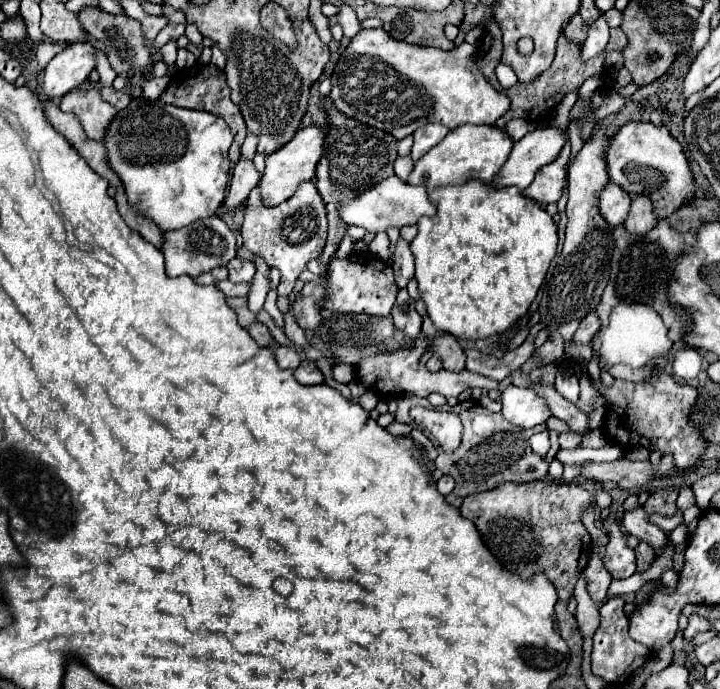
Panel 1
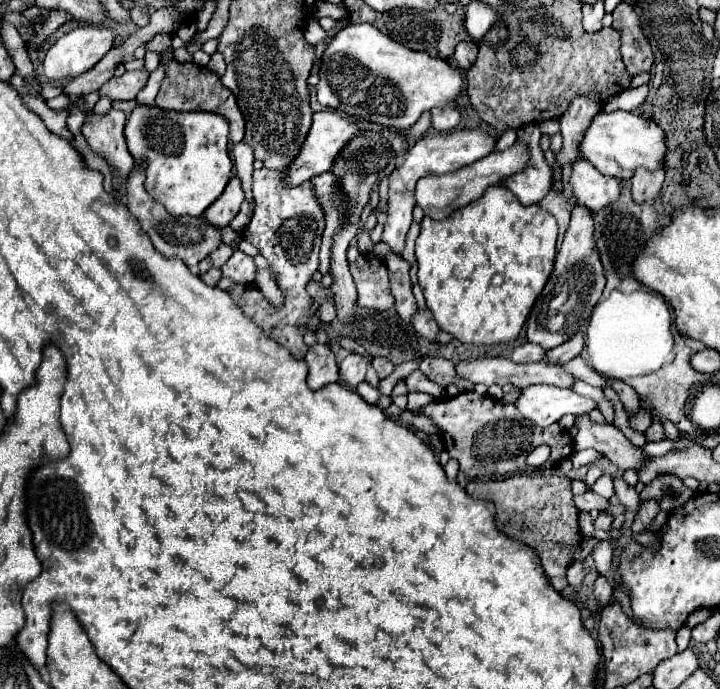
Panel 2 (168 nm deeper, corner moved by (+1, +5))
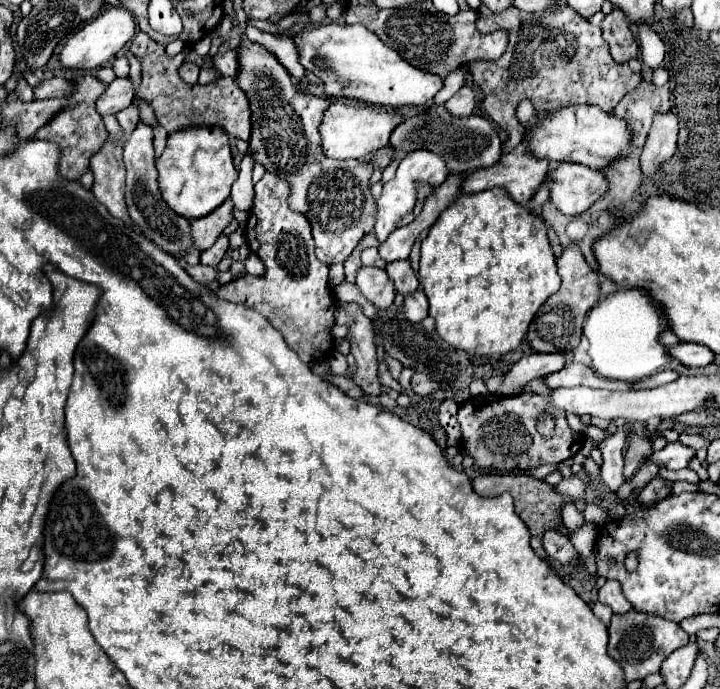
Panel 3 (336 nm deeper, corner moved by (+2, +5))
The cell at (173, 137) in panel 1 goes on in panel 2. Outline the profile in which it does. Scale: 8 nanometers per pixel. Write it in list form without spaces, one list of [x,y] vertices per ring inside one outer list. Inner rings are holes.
[[[136,105],[128,115],[126,145],[134,163],[144,167],[144,189],[172,215],[202,215],[232,177],[228,155],[228,119],[206,111],[164,111],[156,105]]]

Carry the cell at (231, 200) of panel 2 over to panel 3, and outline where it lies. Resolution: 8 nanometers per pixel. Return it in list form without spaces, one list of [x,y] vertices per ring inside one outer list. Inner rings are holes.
[[[225,201],[225,205],[221,205],[221,209],[215,209],[209,217],[201,217],[195,219],[191,223],[191,237],[193,237],[193,245],[197,245],[199,251],[209,249],[217,237],[223,233],[223,229],[231,223],[233,219],[233,201]]]

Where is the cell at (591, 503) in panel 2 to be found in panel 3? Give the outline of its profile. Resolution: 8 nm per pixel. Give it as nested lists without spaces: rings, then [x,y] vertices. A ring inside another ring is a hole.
[[[571,475],[571,477],[567,477],[567,479],[561,479],[561,481],[555,485],[555,489],[557,489],[559,495],[565,495],[565,497],[571,497],[571,499],[577,499],[579,493],[583,493],[585,483],[583,483],[579,477]]]

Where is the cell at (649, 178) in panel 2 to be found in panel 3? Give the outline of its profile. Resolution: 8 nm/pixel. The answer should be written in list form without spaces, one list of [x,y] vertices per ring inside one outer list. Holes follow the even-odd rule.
[[[671,111],[659,113],[657,117],[653,117],[653,125],[649,129],[643,155],[641,155],[643,175],[655,173],[661,161],[667,161],[669,157],[673,157],[677,147],[677,133],[679,133],[677,117]]]

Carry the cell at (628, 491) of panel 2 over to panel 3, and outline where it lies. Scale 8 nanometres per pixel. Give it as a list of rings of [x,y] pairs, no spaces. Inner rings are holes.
[[[619,425],[615,435],[609,435],[601,445],[601,453],[603,453],[603,465],[601,465],[601,479],[603,483],[611,489],[617,491],[623,483],[623,447],[627,443],[627,435],[625,429]]]

